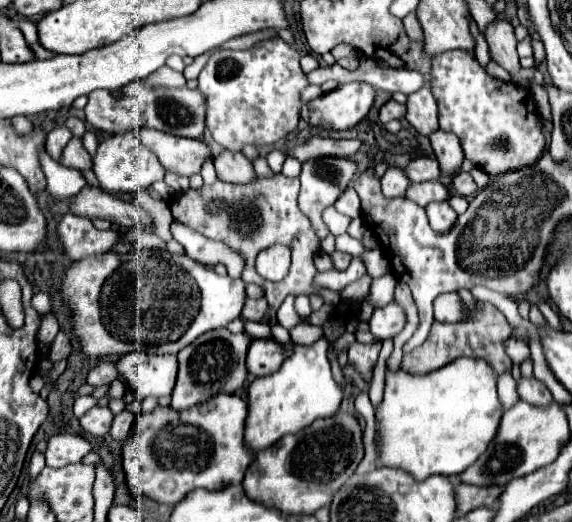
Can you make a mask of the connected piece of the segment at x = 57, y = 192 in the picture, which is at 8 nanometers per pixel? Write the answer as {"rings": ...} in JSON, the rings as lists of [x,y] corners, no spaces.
{"rings":[[[39,150],[39,164],[47,178],[47,190],[53,196],[71,196],[79,192],[83,184],[87,184],[79,170],[57,164],[45,150]]]}

